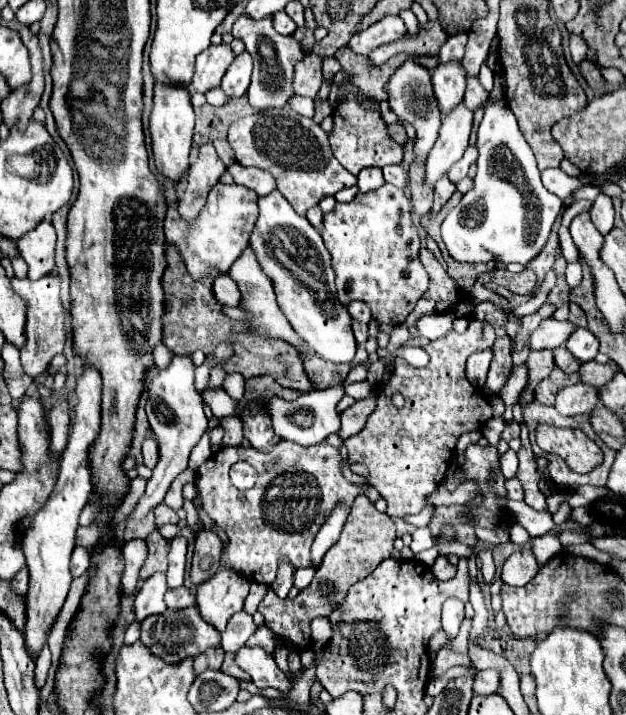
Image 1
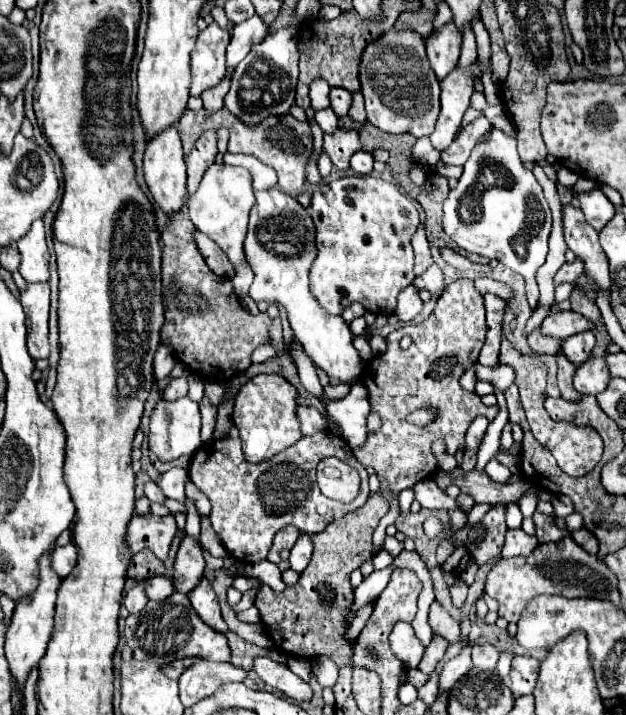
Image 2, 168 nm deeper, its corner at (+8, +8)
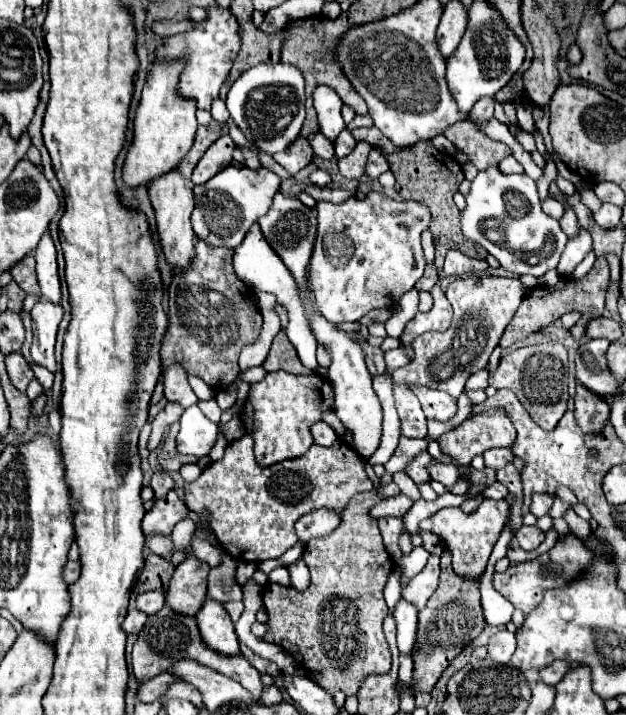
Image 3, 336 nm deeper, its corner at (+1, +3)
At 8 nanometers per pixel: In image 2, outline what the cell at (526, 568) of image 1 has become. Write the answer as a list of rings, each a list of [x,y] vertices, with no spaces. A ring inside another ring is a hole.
[[[508,529],[506,543],[502,549],[502,557],[516,557],[516,555],[530,555],[538,547],[538,539],[526,535],[522,529]]]

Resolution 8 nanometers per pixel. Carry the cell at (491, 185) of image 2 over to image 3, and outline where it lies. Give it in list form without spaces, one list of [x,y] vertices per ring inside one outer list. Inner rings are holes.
[[[499,166],[485,168],[477,172],[471,182],[471,190],[465,196],[465,208],[461,210],[461,232],[469,242],[483,246],[491,256],[499,260],[499,264],[513,274],[529,274],[541,276],[551,268],[557,268],[561,252],[567,244],[567,236],[561,230],[559,222],[543,212],[541,200],[537,196],[537,184],[527,174],[503,174]]]

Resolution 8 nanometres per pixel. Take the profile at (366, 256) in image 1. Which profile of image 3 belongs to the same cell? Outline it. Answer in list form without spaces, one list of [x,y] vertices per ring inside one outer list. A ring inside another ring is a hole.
[[[375,190],[367,192],[363,198],[351,196],[341,204],[319,200],[315,208],[319,230],[309,264],[309,280],[321,314],[333,324],[343,324],[343,322],[357,322],[361,316],[365,316],[375,308],[393,310],[399,304],[399,298],[407,290],[411,290],[415,282],[423,276],[425,260],[421,248],[421,232],[429,228],[431,220],[429,210],[415,200],[399,202]]]

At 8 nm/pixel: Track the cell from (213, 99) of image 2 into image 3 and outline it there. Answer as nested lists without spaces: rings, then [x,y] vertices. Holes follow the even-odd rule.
[[[215,98],[215,100],[213,100],[211,114],[213,114],[213,118],[215,118],[215,120],[219,120],[219,122],[227,122],[227,120],[229,120],[229,112],[227,112],[225,102],[223,102],[221,98]]]

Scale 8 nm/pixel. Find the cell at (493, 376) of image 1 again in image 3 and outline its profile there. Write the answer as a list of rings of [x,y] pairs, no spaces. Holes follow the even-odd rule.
[[[597,258],[595,260],[595,266],[591,268],[591,272],[587,276],[583,276],[579,282],[571,280],[571,278],[563,278],[561,284],[555,288],[555,290],[547,290],[543,286],[539,288],[533,288],[525,294],[521,306],[517,308],[513,320],[507,324],[501,340],[499,340],[499,346],[501,348],[509,348],[511,344],[515,344],[517,340],[525,338],[527,334],[535,332],[535,330],[541,330],[545,326],[549,326],[551,322],[559,320],[565,312],[571,312],[571,310],[579,310],[581,312],[581,320],[579,320],[579,326],[581,330],[585,330],[585,324],[591,320],[591,318],[599,318],[603,314],[603,304],[605,304],[605,292],[607,292],[607,284],[609,284],[609,264],[605,258]]]

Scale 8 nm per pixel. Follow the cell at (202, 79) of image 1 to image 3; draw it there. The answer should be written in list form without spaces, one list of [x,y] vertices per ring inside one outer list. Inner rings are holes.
[[[209,8],[207,18],[201,20],[195,30],[167,38],[165,44],[157,50],[157,60],[165,60],[167,56],[179,56],[183,52],[183,46],[191,48],[191,58],[187,60],[187,68],[181,72],[179,92],[187,98],[195,98],[197,108],[209,110],[211,102],[219,96],[219,88],[227,80],[231,64],[233,64],[233,60],[239,52],[239,46],[241,46],[237,18],[231,14],[231,10]]]

